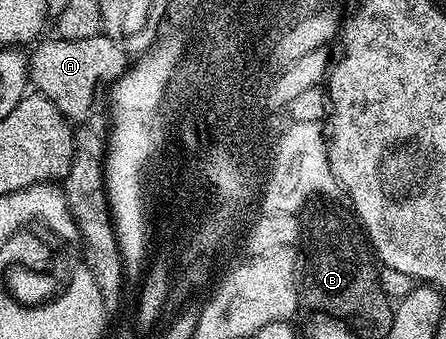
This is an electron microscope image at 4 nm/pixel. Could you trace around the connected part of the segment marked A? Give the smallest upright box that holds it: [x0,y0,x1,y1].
[28,35,130,123]

